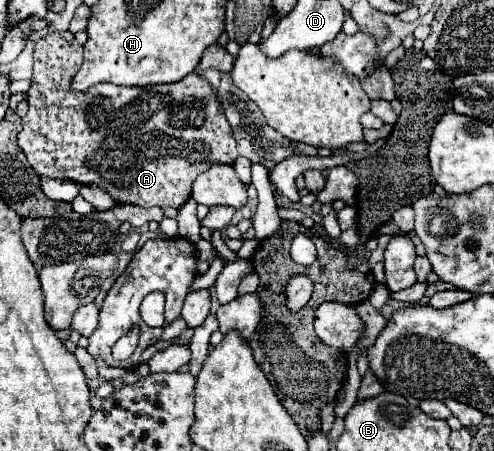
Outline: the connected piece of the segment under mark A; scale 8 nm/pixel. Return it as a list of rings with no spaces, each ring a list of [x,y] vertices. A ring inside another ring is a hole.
[[[53,31],[49,35],[45,35],[43,39],[39,39],[35,43],[35,67],[33,67],[33,79],[31,79],[31,87],[29,87],[29,111],[23,117],[23,129],[17,137],[17,143],[21,147],[21,151],[25,153],[29,165],[33,167],[33,171],[39,177],[49,177],[49,179],[71,179],[75,183],[81,185],[97,185],[101,189],[105,189],[115,201],[121,203],[133,203],[139,207],[161,207],[161,209],[169,209],[175,207],[179,209],[189,197],[191,197],[191,185],[195,181],[195,177],[203,171],[207,171],[207,167],[215,165],[215,163],[227,163],[231,165],[239,156],[237,147],[235,147],[235,139],[231,133],[231,125],[227,123],[225,115],[223,115],[223,107],[219,103],[219,99],[215,97],[213,89],[207,85],[207,81],[195,73],[189,73],[185,79],[177,81],[177,83],[169,83],[169,85],[151,85],[151,87],[123,87],[123,85],[113,85],[113,83],[99,83],[91,89],[87,89],[85,93],[79,93],[71,87],[71,79],[73,79],[73,67],[79,67],[83,59],[83,45],[77,43],[75,35],[71,31]]]

